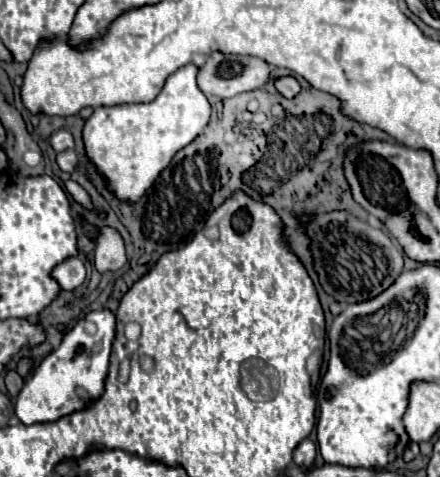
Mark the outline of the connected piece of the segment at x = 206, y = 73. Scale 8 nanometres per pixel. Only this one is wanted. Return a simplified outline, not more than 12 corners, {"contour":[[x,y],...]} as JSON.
{"contour":[[213,52],[199,68],[207,96],[263,88],[271,66],[255,56]]}

